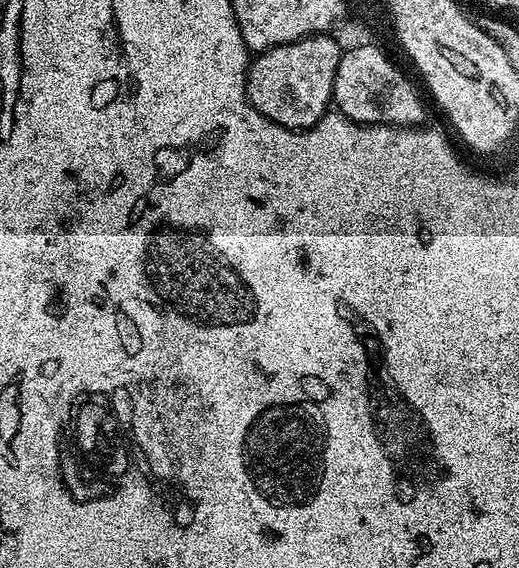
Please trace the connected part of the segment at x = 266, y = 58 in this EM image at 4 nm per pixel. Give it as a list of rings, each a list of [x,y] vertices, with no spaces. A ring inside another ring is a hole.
[[[335,35],[303,36],[293,44],[283,44],[259,53],[248,65],[246,94],[252,111],[270,118],[270,122],[283,128],[303,130],[315,126],[330,111],[334,74],[342,47]]]

